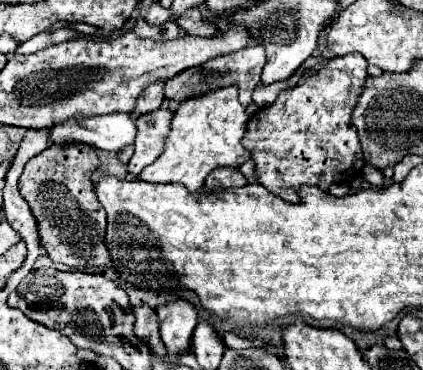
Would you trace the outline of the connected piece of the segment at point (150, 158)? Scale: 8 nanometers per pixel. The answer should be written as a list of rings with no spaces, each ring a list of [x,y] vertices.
[[[158,108],[156,112],[148,112],[136,118],[136,142],[134,156],[128,162],[128,172],[132,176],[140,176],[140,172],[152,164],[164,150],[164,138],[168,136],[172,112]]]

